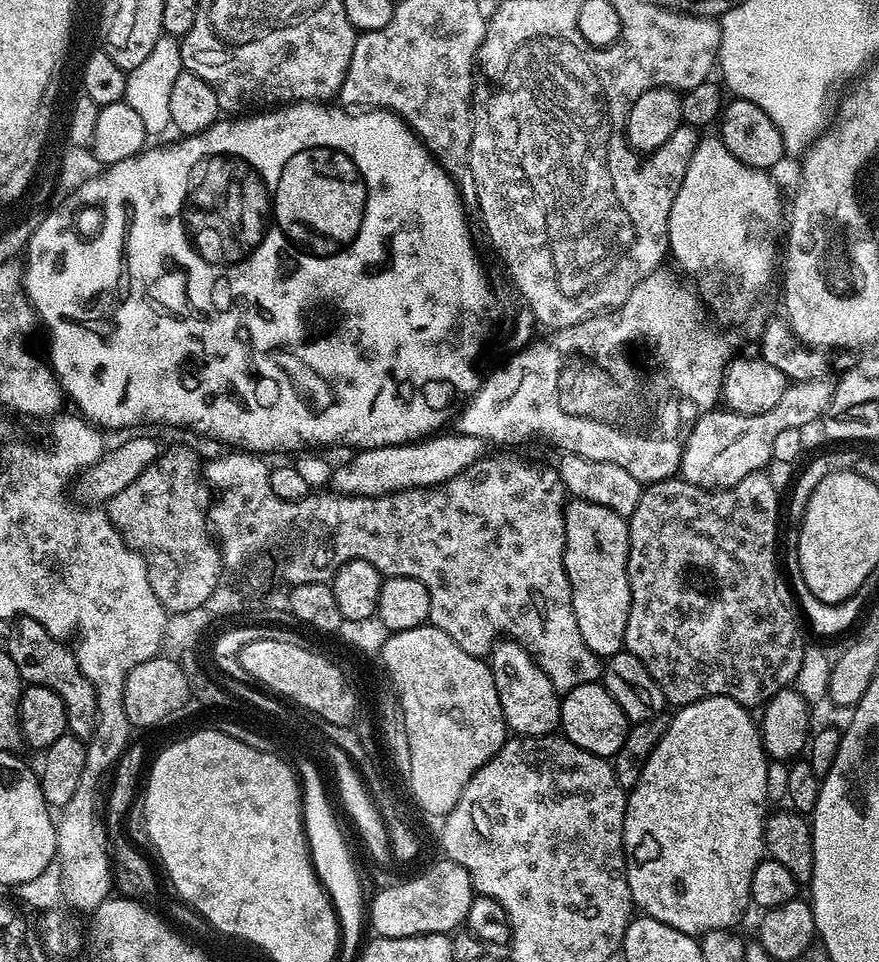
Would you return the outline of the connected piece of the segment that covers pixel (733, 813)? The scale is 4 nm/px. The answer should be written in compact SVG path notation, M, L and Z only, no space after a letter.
M708 696L693 704L685 704L672 721L667 721L662 738L654 746L654 750L646 758L642 766L642 774L638 782L627 793L627 804L624 814L624 868L628 871L628 885L633 905L643 915L653 916L658 922L666 922L666 926L674 926L674 930L682 930L688 936L699 937L710 930L731 929L732 924L740 920L740 915L750 908L750 878L754 878L754 870L765 859L764 822L766 811L764 803L768 800L768 764L770 757L764 752L760 740L760 730L753 713L725 696Z

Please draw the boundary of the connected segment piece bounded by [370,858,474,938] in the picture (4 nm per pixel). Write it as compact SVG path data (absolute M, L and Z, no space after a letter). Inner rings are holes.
M441 859L442 882L432 882L432 886L418 886L416 896L388 896L382 898L373 895L370 900L370 924L373 933L386 938L406 938L435 932L455 933L468 919L470 902L474 898L474 889L470 874L461 864Z

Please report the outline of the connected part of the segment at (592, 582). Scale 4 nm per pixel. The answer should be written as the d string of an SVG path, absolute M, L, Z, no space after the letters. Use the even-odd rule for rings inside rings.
M569 499L564 506L564 573L572 591L572 613L578 622L582 642L596 656L607 658L624 648L624 631L630 610L628 581L628 522L606 506Z

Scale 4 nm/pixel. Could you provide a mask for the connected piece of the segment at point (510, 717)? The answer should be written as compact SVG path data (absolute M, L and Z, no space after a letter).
M511 638L497 639L489 649L488 661L507 729L519 737L551 735L559 727L561 699L523 645Z

